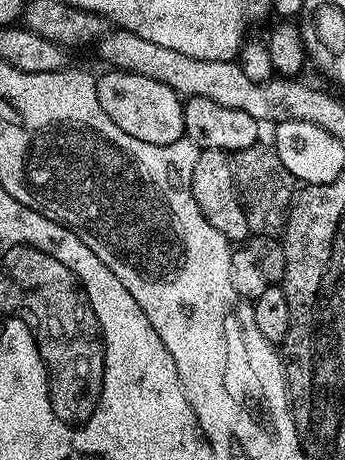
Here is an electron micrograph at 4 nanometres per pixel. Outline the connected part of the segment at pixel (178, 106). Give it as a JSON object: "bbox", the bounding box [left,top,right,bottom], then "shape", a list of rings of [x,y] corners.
{"bbox":[95,70,184,146],"shape":[[[107,70],[103,77],[100,75],[96,79],[95,85],[101,110],[105,110],[125,134],[133,134],[133,138],[141,138],[141,142],[153,142],[153,146],[165,146],[184,139],[183,100],[169,86],[141,74],[118,70]]]}

